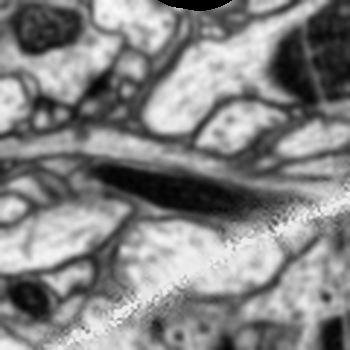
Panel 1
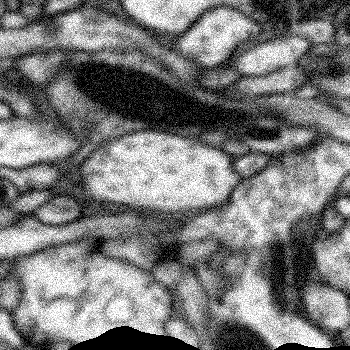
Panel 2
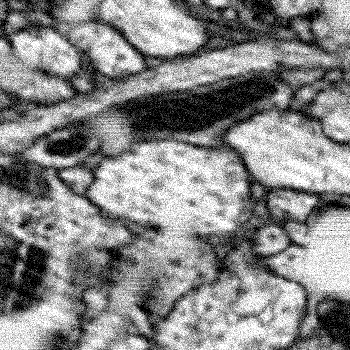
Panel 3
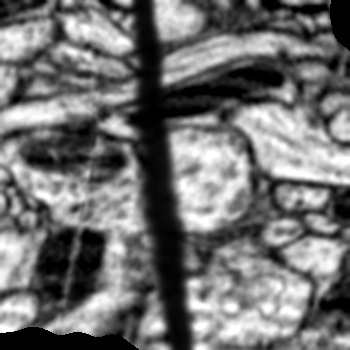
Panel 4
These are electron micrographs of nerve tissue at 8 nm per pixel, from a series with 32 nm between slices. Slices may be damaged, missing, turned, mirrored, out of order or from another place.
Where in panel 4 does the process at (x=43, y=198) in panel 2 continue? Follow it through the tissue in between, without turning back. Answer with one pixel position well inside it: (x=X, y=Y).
(x=317, y=222)

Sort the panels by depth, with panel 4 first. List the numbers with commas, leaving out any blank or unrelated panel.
4, 3, 1, 2

